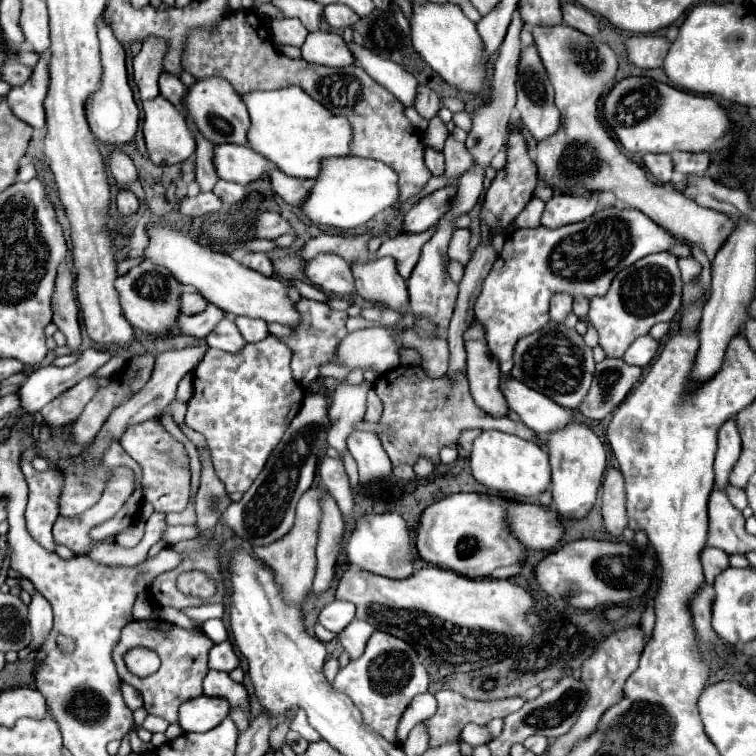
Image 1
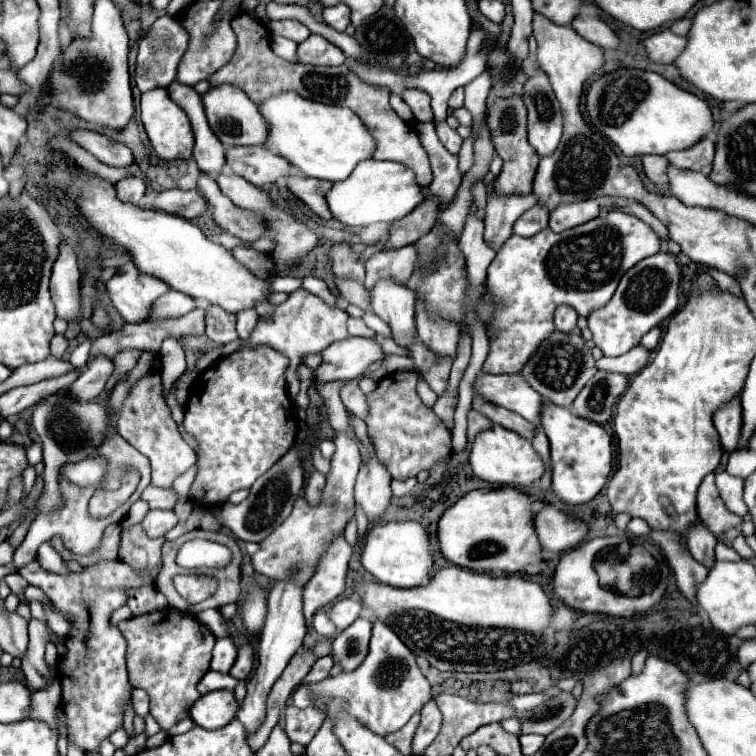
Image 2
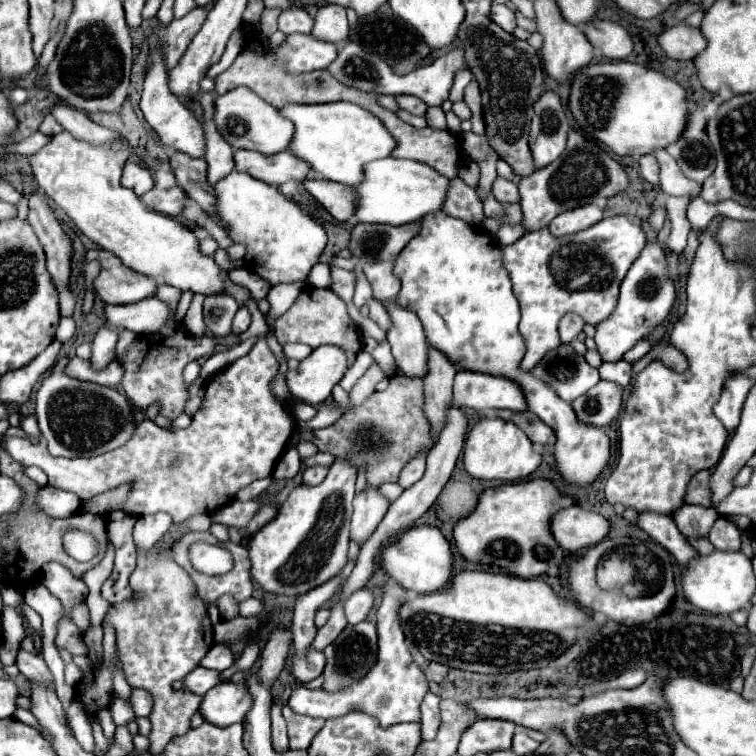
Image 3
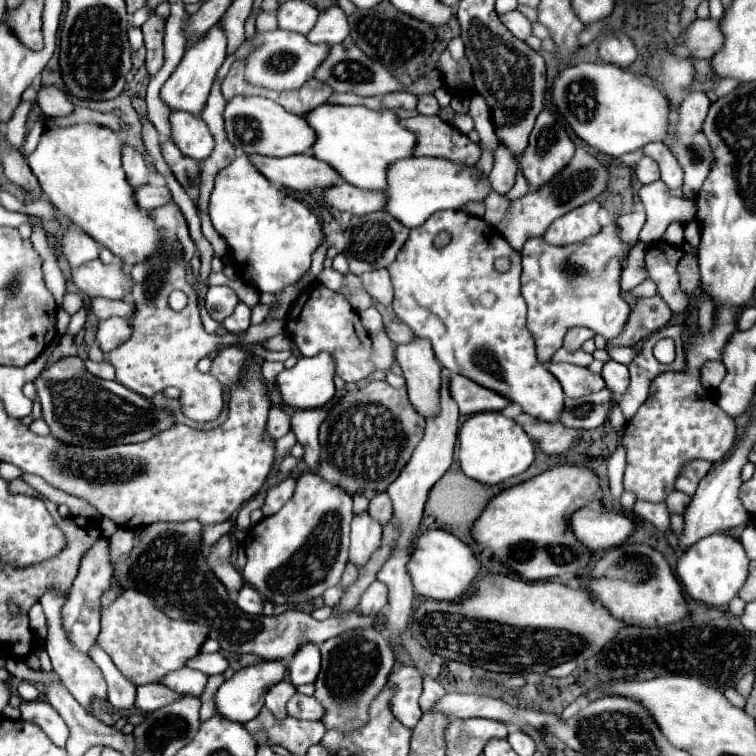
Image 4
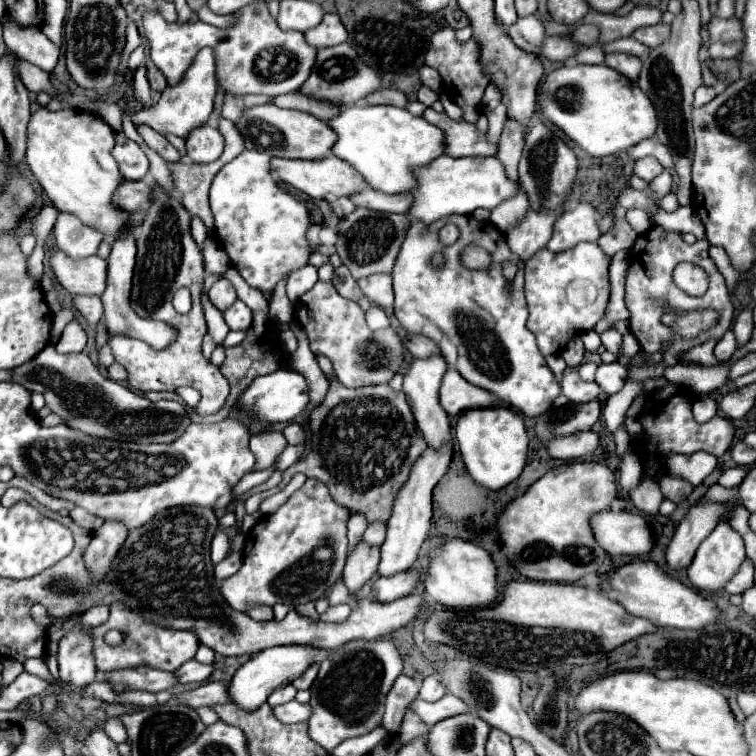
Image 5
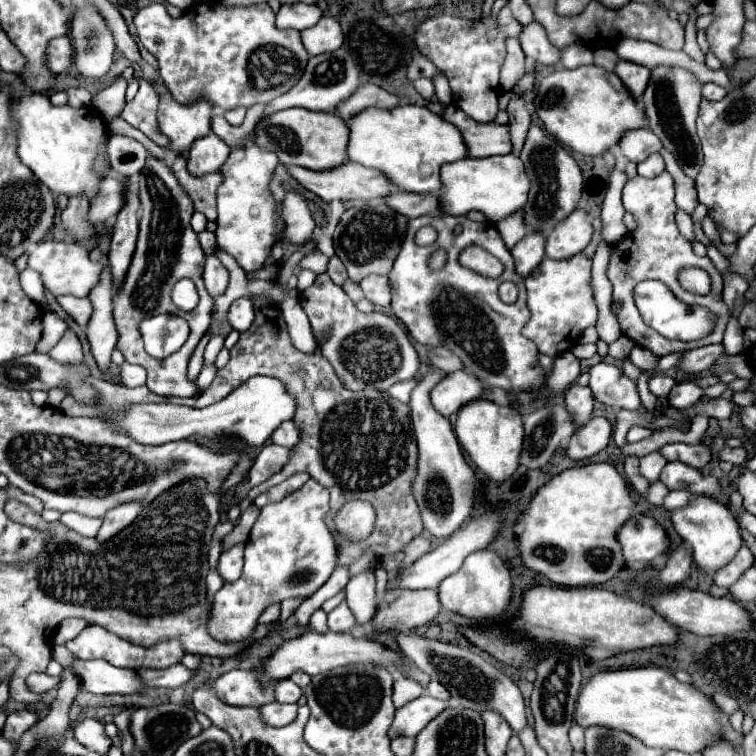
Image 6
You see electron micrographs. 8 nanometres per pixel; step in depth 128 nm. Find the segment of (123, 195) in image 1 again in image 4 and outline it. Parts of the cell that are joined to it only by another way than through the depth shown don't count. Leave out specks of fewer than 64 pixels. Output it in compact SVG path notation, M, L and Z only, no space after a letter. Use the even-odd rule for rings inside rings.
M124 146L124 158L122 158L122 168L126 172L126 180L130 182L132 188L140 188L148 184L148 166L142 158L140 152L136 152L132 146Z

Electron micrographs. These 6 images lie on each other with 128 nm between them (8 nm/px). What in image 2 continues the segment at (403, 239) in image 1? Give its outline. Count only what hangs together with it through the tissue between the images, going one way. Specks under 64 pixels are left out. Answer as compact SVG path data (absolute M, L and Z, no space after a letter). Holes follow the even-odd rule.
M402 246L394 250L380 250L366 260L366 288L380 278L394 278L406 284L414 272L418 250L414 246Z

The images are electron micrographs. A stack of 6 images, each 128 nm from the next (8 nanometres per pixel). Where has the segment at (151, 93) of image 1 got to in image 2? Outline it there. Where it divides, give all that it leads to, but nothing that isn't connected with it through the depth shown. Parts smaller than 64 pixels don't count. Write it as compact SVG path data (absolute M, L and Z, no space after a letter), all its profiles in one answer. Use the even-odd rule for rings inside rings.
M160 16L138 46L138 62L136 62L136 86L140 92L148 92L154 88L166 88L176 78L176 66L180 56L186 52L188 32L170 16Z

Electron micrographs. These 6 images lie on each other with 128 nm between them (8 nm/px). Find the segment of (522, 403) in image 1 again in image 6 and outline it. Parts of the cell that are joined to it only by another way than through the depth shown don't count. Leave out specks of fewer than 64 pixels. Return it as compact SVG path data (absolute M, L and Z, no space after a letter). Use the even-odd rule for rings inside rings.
M466 370L446 374L444 380L436 384L436 388L430 394L434 408L446 418L456 414L464 404L474 402L482 396L484 396L482 382L476 380L476 376L468 374Z

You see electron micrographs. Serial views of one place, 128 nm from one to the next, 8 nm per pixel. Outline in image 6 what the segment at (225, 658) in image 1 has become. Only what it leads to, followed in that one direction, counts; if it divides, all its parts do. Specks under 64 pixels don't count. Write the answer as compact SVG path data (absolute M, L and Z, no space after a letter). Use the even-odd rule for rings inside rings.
M174 664L164 670L138 670L138 672L148 686L160 688L178 688L196 676L196 670L190 670L184 664Z

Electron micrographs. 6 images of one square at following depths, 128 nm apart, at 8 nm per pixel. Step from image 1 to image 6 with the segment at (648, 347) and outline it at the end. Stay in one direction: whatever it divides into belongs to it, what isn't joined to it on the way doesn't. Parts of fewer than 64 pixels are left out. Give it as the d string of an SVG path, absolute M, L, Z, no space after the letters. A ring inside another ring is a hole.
M600 362L590 368L590 384L594 398L612 408L644 410L638 396L636 384L622 374L622 370L612 362Z

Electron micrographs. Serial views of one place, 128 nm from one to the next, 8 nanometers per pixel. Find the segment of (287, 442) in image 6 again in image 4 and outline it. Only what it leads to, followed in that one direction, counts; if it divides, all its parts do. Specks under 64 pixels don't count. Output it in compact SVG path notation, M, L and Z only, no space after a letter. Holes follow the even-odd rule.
M332 406L312 408L312 410L296 410L292 414L292 432L298 442L304 446L304 462L312 472L320 466L320 444L318 444L318 428L330 414Z

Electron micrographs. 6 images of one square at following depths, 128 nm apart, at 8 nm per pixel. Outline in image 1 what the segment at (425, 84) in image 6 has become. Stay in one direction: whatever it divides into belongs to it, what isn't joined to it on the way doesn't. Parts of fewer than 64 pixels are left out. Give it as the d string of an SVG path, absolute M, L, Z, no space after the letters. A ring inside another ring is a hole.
M452 136L446 140L444 144L444 158L446 158L446 166L444 166L444 178L452 178L452 176L462 176L464 172L468 172L474 166L474 158L468 152L468 148L460 142L456 142Z

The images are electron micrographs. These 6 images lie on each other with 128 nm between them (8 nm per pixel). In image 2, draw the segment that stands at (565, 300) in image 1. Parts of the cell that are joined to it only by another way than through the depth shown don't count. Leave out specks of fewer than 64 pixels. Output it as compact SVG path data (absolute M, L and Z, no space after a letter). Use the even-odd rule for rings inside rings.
M562 304L562 306L558 306L556 312L554 312L554 326L556 326L556 330L560 330L560 332L570 332L570 330L576 328L576 318L578 318L576 310L574 310L572 306Z

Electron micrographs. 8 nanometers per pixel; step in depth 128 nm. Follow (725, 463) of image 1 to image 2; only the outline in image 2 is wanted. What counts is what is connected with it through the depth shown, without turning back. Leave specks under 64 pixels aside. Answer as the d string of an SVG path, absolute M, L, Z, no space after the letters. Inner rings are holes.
M740 398L730 400L730 404L726 404L724 408L720 408L714 416L714 426L720 434L720 442L722 442L722 450L724 452L734 452L740 436L742 436L742 406L740 406Z

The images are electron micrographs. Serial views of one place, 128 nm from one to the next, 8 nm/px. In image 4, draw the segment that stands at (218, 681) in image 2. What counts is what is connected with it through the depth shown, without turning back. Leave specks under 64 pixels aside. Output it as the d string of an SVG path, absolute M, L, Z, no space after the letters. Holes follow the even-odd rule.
M180 668L176 672L170 672L162 684L166 684L170 690L180 694L184 692L190 696L202 696L206 682L208 682L208 676L204 676L202 672L192 668Z

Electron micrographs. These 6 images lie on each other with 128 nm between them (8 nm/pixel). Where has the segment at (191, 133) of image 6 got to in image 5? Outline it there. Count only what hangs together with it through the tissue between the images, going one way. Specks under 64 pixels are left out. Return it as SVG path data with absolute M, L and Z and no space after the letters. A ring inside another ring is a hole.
M202 48L194 62L188 66L188 70L184 72L182 80L174 86L166 86L164 92L160 94L160 100L142 110L140 114L132 114L132 124L138 126L138 124L148 124L150 128L154 128L156 132L160 134L176 134L176 136L182 136L186 138L186 134L204 124L208 120L208 116L212 114L212 106L214 106L214 94L216 94L216 88L218 88L218 80L216 80L216 56L214 56L214 50L212 48Z

